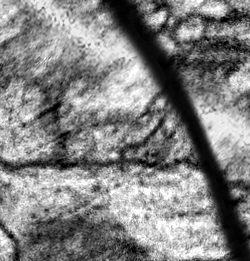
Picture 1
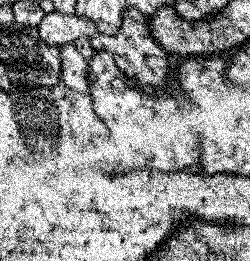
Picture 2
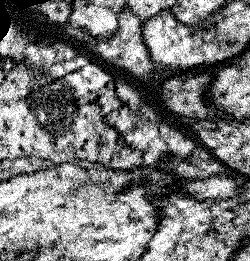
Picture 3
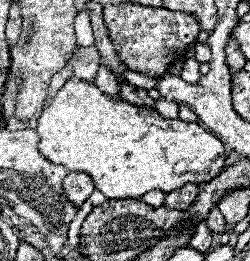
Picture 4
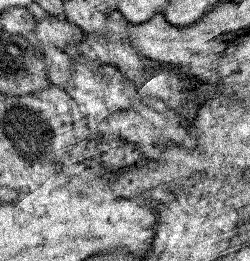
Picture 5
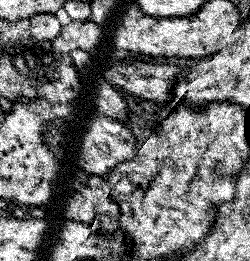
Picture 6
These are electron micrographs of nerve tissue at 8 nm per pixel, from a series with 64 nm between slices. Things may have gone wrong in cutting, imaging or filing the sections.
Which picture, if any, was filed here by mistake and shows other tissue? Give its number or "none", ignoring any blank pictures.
4

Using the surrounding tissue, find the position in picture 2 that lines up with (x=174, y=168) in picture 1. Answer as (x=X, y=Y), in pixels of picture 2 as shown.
(x=96, y=177)

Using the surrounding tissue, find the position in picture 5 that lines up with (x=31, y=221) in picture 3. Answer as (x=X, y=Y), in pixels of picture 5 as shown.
(x=37, y=216)

